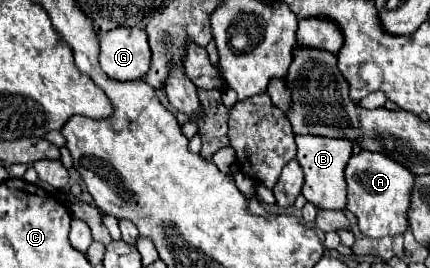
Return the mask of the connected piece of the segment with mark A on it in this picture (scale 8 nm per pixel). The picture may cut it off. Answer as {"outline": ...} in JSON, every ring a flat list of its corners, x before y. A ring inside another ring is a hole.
{"outline":[[363,149,349,157,345,167,345,181,349,199,347,209,357,217,361,233,365,233,367,237,393,237,407,231,409,187,413,187,413,175,405,171,405,167,393,163,393,159,381,153]]}

